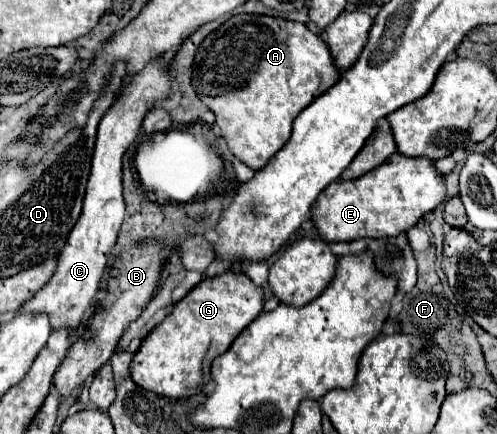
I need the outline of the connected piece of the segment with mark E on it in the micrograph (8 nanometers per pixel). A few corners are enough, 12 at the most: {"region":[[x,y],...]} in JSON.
{"region":[[394,153],[312,205],[328,243],[396,237],[442,203],[430,159]]}

